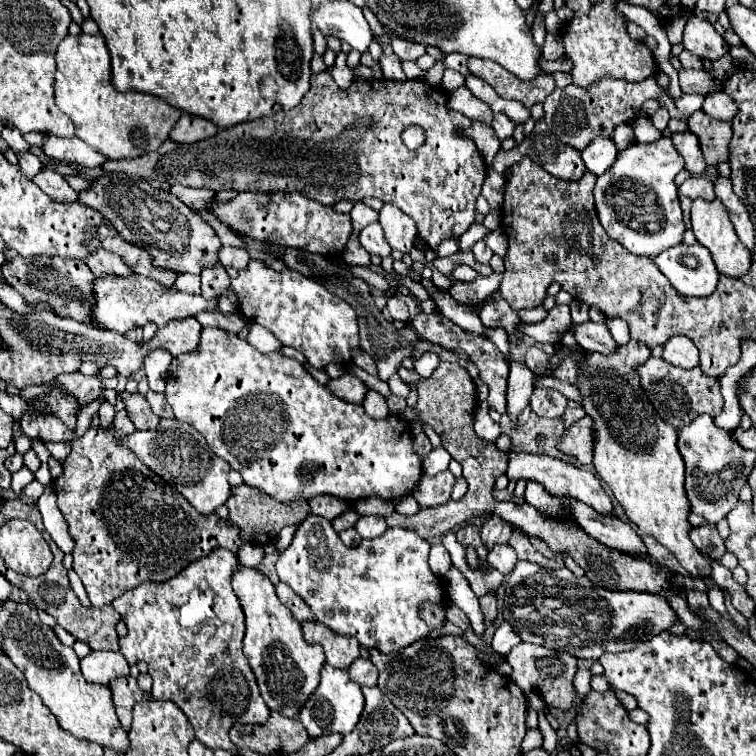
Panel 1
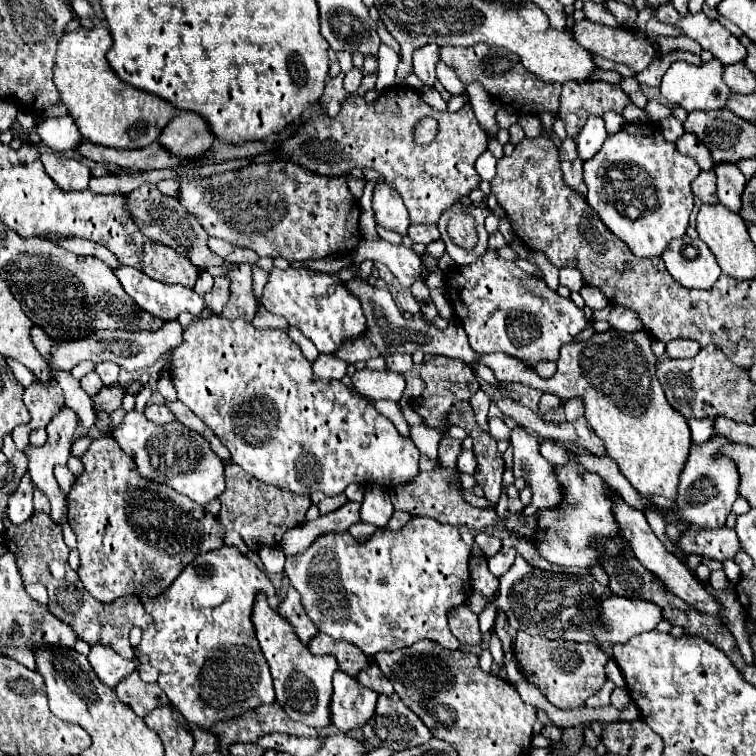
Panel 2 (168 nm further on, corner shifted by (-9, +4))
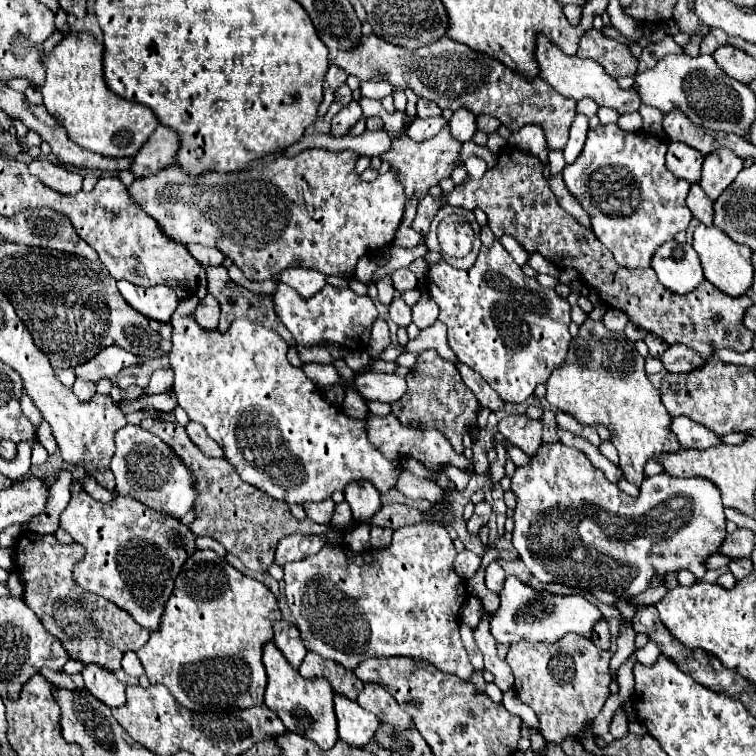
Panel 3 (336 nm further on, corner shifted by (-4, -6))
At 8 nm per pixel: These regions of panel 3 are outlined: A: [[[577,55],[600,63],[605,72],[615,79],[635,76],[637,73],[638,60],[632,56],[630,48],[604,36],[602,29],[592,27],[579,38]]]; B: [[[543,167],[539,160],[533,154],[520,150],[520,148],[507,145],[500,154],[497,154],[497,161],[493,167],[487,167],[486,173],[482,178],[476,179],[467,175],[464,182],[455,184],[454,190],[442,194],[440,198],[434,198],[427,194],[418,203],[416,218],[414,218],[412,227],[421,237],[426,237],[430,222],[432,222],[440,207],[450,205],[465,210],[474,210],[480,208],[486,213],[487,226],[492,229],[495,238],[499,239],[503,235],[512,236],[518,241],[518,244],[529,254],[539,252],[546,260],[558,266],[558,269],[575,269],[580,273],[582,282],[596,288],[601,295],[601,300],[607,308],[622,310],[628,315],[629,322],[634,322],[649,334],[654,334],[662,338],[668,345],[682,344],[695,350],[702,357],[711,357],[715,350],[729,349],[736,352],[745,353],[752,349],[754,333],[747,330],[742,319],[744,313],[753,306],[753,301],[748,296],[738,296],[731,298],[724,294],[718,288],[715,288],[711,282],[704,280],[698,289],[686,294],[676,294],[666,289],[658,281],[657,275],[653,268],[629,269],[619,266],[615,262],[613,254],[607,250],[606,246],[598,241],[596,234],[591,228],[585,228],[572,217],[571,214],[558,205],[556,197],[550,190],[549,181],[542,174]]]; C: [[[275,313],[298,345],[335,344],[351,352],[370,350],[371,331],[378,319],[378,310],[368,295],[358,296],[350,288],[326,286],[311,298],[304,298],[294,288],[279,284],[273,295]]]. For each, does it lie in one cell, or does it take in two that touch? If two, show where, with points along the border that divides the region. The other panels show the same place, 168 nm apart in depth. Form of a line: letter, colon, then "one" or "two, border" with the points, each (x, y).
A: one
B: one
C: one

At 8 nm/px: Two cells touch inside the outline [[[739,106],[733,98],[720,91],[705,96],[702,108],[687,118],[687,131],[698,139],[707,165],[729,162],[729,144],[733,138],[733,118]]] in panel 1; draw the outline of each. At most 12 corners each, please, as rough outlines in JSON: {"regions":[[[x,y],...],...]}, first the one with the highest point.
{"regions":[[[726,92],[705,96],[701,109],[714,120],[733,121],[739,106]],[[687,118],[707,165],[729,162],[733,121]]]}

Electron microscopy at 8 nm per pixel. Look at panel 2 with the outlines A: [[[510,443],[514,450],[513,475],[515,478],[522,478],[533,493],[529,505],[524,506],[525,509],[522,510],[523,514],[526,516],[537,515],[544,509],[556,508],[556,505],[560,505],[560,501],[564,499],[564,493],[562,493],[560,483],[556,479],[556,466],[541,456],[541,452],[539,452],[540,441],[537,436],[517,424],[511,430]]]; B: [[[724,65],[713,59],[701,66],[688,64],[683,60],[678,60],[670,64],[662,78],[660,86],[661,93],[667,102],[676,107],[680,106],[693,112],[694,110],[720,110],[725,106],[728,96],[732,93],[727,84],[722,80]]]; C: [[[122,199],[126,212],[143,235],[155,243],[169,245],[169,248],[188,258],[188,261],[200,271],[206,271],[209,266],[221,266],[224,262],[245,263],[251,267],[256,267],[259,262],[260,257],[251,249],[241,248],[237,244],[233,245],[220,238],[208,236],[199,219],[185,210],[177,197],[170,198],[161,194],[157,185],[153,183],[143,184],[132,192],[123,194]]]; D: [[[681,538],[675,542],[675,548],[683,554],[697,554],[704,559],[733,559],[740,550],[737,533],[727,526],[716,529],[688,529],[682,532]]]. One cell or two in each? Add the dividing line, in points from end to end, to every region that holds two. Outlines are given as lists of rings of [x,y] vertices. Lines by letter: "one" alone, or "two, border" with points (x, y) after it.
A: one
B: one
C: two, border (209, 236), (207, 245), (225, 261)
D: one

